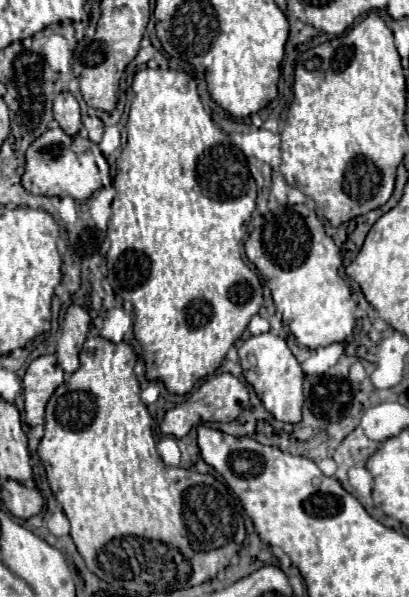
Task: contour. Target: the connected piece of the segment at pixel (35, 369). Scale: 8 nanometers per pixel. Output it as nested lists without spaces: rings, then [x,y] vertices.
[[[42,355],[34,359],[24,375],[24,401],[26,401],[26,423],[30,427],[44,423],[44,409],[50,395],[58,385],[64,383],[64,371],[56,363],[54,355]]]

